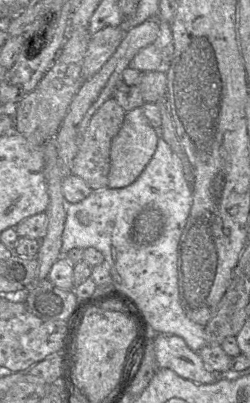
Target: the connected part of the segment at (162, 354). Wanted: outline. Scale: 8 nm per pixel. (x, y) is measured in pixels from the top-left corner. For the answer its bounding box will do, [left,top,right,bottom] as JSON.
[152,334,219,384]

